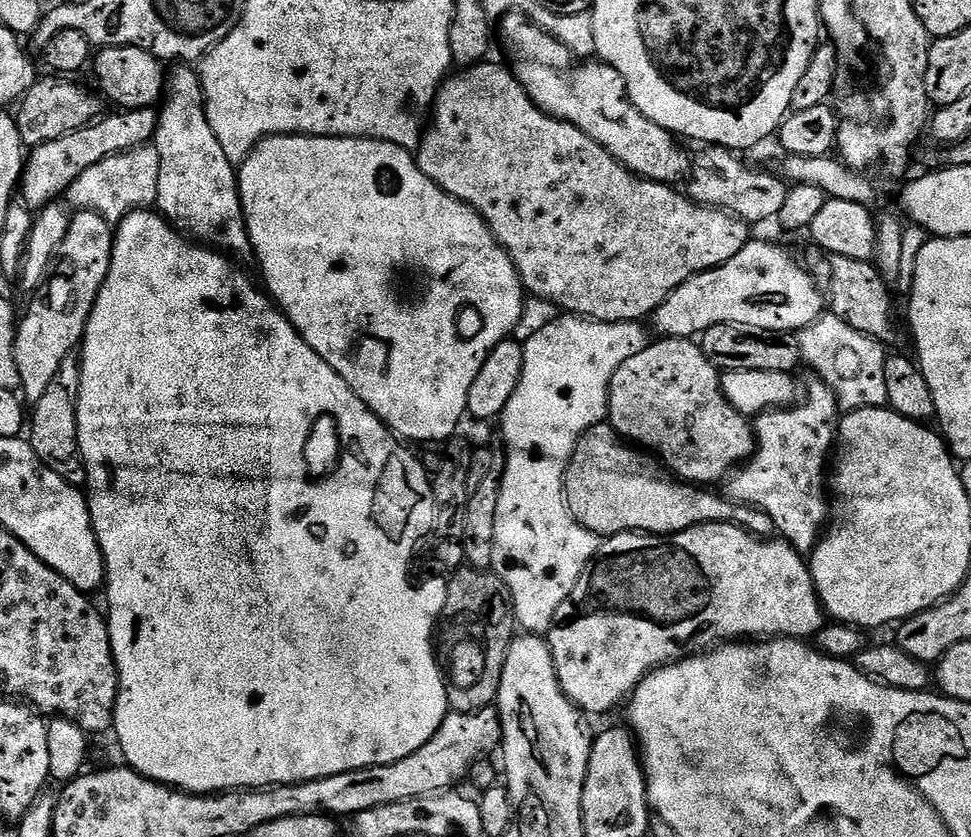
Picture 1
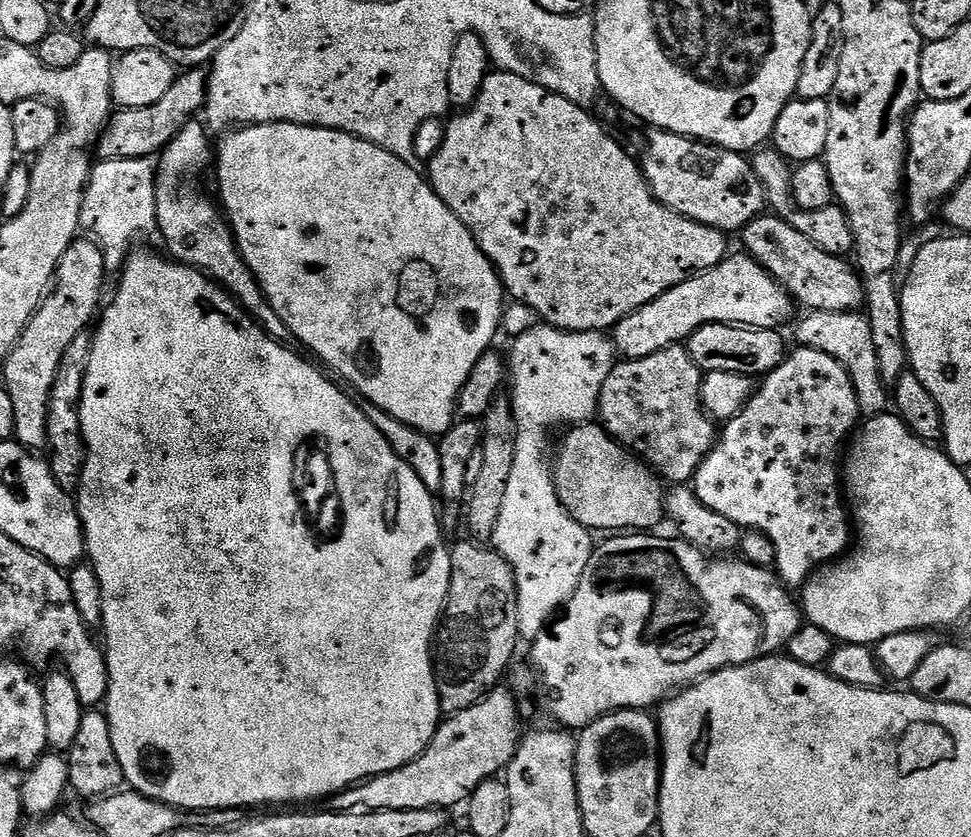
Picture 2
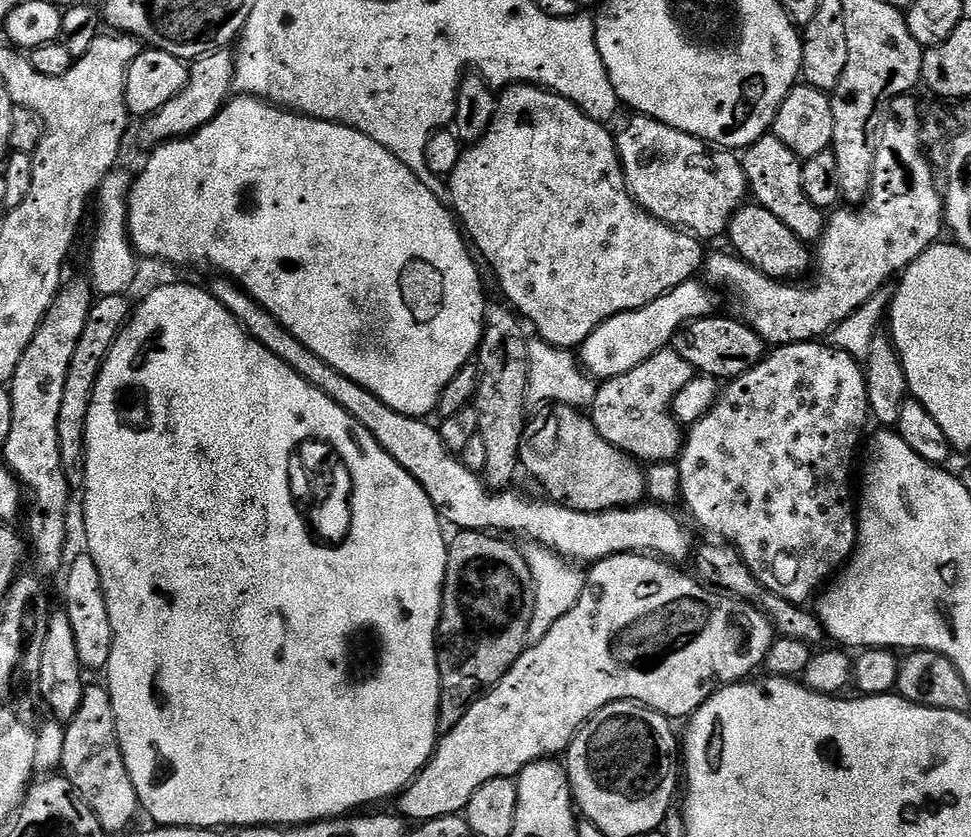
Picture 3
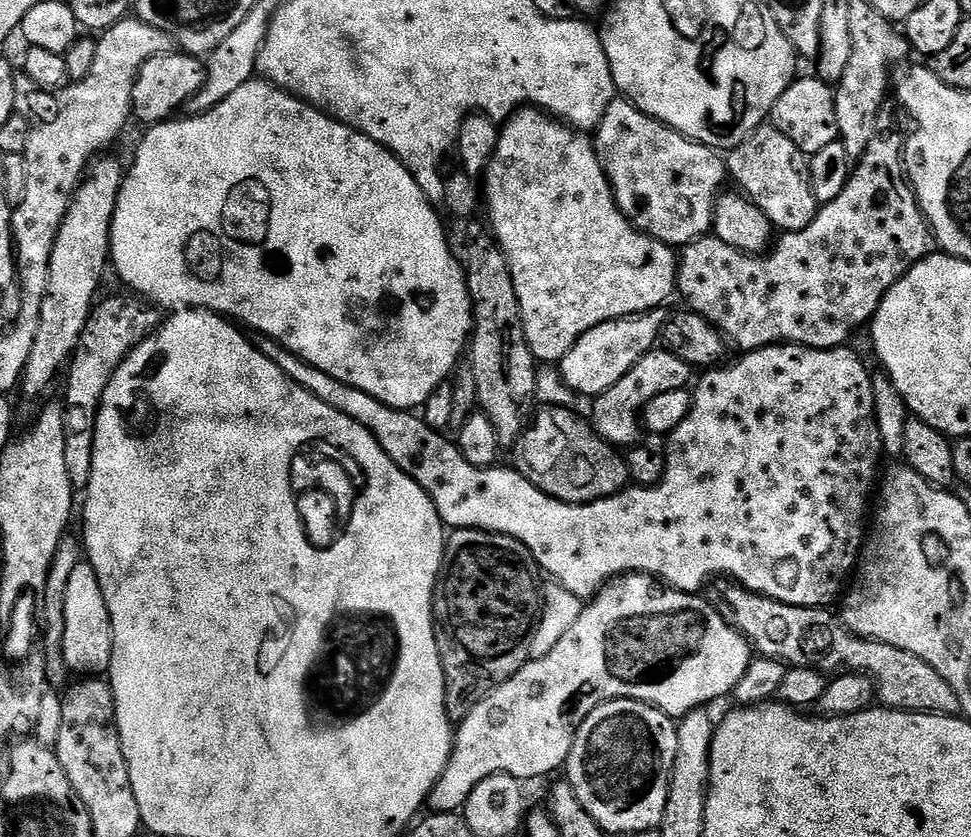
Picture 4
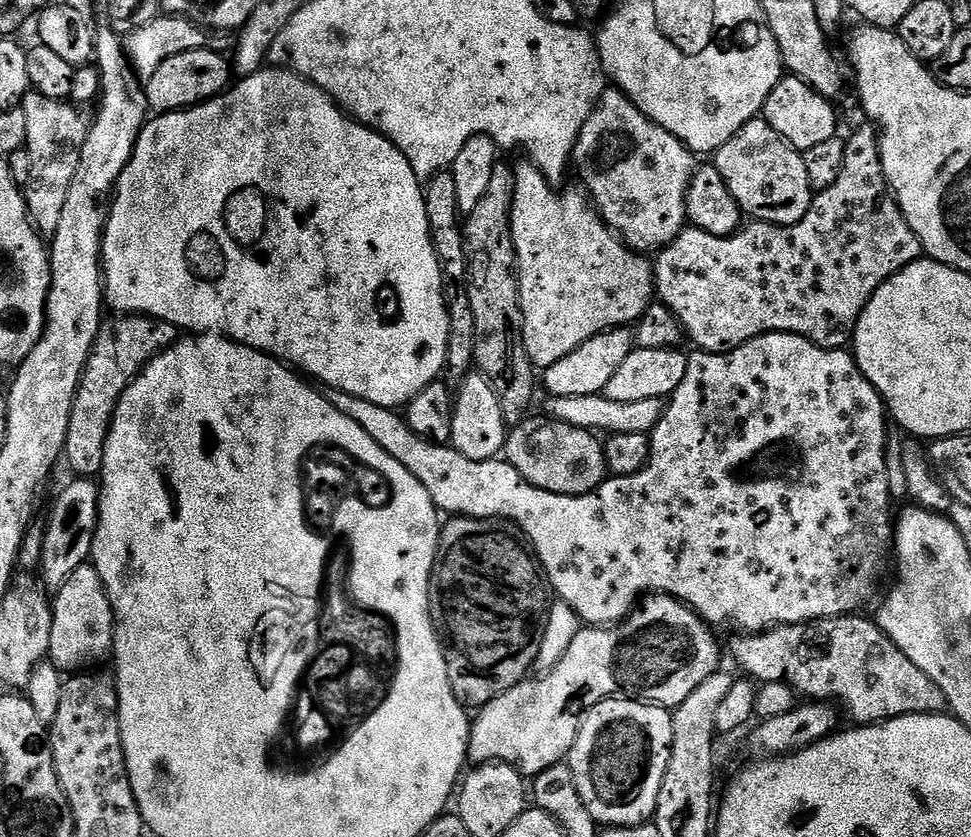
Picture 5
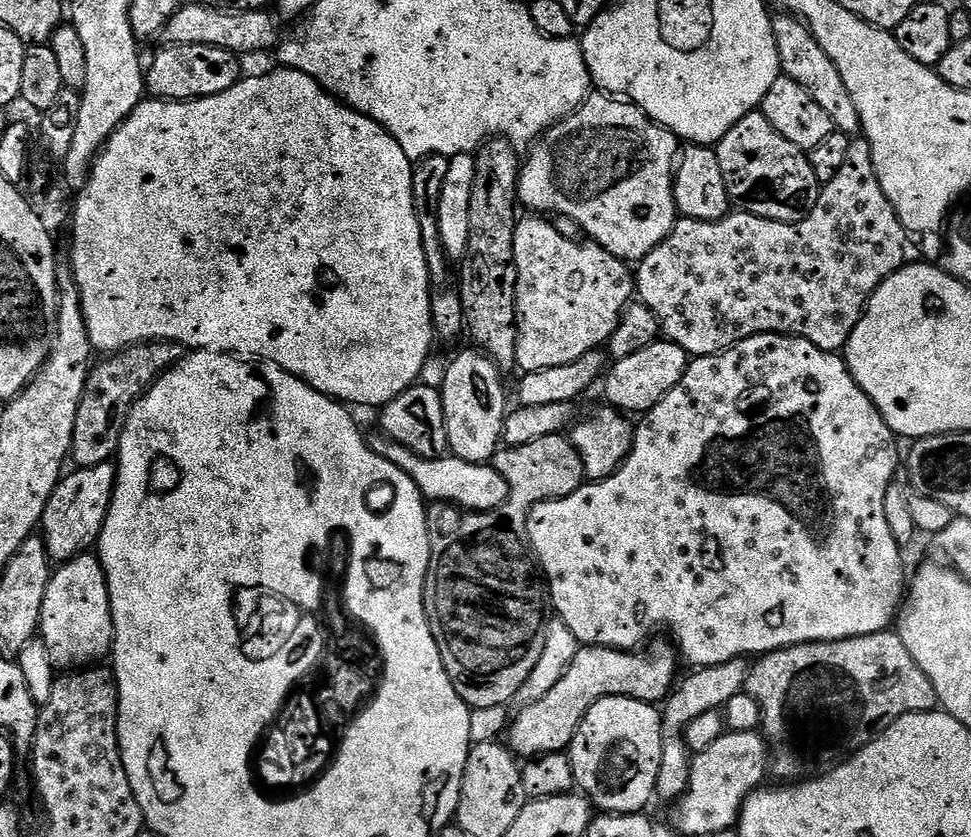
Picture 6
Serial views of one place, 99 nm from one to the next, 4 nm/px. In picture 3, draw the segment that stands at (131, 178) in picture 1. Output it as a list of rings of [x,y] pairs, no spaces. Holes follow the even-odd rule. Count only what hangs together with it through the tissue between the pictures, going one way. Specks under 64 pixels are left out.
[[[121,170],[107,175],[96,195],[98,216],[90,248],[90,283],[99,296],[127,295],[138,276],[138,256],[128,236],[128,196],[131,192],[131,177]]]

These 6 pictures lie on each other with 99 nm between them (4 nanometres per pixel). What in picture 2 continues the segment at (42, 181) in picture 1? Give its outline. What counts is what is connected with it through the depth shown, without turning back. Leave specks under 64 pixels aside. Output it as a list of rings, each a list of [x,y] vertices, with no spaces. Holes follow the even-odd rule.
[[[192,66],[181,71],[158,102],[150,106],[122,108],[113,111],[111,120],[104,127],[98,141],[101,161],[114,159],[146,159],[159,157],[164,148],[188,124],[201,115],[208,98],[208,72],[203,67]]]

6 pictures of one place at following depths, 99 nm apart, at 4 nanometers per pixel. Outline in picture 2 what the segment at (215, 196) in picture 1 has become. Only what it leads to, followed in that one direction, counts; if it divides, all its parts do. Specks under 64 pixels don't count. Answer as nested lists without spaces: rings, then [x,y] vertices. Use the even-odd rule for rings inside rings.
[[[193,122],[185,126],[185,128],[182,129],[182,131],[179,134],[177,134],[171,142],[169,142],[169,144],[164,148],[163,152],[161,152],[158,157],[158,167],[156,169],[156,194],[157,194],[156,228],[158,229],[158,233],[160,232],[161,238],[164,239],[165,246],[168,247],[169,253],[167,252],[167,255],[171,257],[173,261],[179,262],[181,264],[186,264],[188,265],[189,268],[196,268],[200,272],[203,272],[204,275],[211,276],[212,279],[215,280],[216,283],[220,285],[220,287],[224,288],[227,292],[229,292],[230,295],[234,297],[234,299],[237,300],[237,302],[239,302],[240,305],[243,306],[244,309],[247,310],[247,312],[251,314],[251,316],[256,321],[258,321],[258,323],[260,323],[260,325],[263,326],[264,329],[266,329],[267,332],[269,332],[269,334],[271,334],[274,339],[278,341],[278,343],[291,345],[294,340],[292,332],[286,326],[286,322],[282,322],[282,318],[278,318],[278,314],[274,310],[274,306],[270,306],[270,302],[266,298],[266,294],[262,290],[262,286],[258,282],[258,278],[254,278],[254,274],[250,270],[250,266],[246,266],[246,262],[244,261],[244,259],[242,258],[242,254],[240,253],[240,248],[236,244],[236,235],[232,233],[232,226],[231,224],[228,223],[228,218],[223,207],[221,207],[221,205],[217,203],[215,199],[213,199],[213,197],[212,197],[213,200],[212,201],[210,197],[203,196],[203,194],[200,193],[200,184],[198,181],[196,181],[196,179],[198,179],[199,176],[202,175],[203,172],[207,170],[207,168],[209,171],[210,165],[213,163],[214,160],[214,140],[212,144],[211,138],[208,137],[209,129],[205,127],[203,123],[201,124],[202,125],[200,125],[200,122]]]

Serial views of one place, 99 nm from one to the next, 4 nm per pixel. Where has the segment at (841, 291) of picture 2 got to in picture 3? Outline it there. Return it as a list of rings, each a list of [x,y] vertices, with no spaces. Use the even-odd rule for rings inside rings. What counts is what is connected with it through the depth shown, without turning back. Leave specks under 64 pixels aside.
[[[755,202],[745,203],[732,215],[728,224],[726,240],[729,240],[731,251],[740,259],[745,260],[754,270],[766,274],[772,280],[783,280],[785,282],[796,282],[804,276],[814,264],[814,256],[809,245],[797,238],[782,222],[782,218],[774,218],[770,210],[766,210]]]

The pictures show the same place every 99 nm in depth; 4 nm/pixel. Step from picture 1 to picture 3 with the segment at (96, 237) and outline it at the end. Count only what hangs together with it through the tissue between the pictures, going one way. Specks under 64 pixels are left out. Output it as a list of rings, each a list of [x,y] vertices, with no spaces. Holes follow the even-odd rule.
[[[87,279],[70,280],[56,293],[52,309],[44,317],[30,346],[26,346],[26,354],[22,354],[18,370],[14,370],[10,381],[14,423],[10,425],[10,438],[6,438],[6,446],[2,450],[3,463],[16,475],[27,495],[28,492],[32,495],[27,539],[31,555],[32,552],[36,555],[37,570],[48,576],[61,571],[65,563],[64,543],[68,540],[70,489],[58,446],[58,410],[62,407],[66,374],[70,374],[70,358],[74,358],[74,350],[78,350],[82,326],[86,326],[86,318],[94,303],[93,287]]]

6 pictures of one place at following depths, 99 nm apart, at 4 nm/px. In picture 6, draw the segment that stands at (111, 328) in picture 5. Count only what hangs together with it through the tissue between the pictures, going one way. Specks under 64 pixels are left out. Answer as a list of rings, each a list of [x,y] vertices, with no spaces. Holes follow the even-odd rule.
[[[154,340],[101,359],[104,361],[89,371],[80,399],[78,418],[74,420],[71,459],[76,459],[75,463],[82,468],[109,463],[119,453],[122,430],[136,401],[152,387],[158,377],[171,370],[185,355],[183,344],[171,340]]]

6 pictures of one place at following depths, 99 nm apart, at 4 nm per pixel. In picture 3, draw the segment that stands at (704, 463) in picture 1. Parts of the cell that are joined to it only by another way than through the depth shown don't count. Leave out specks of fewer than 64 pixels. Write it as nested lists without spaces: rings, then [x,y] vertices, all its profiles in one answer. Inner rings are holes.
[[[671,347],[663,348],[658,354],[646,358],[642,366],[634,366],[634,370],[603,381],[597,387],[590,405],[592,425],[610,446],[618,446],[618,450],[636,460],[654,464],[675,461],[686,436],[681,425],[672,419],[670,409],[678,390],[682,390],[693,375],[694,369],[686,358],[672,351]]]

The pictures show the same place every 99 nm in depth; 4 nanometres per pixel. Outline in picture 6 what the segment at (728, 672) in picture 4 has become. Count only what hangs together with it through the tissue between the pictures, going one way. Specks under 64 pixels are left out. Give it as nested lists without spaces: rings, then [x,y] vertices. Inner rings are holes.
[[[655,640],[643,650],[581,647],[574,662],[570,662],[570,670],[566,670],[558,686],[554,686],[554,690],[550,690],[550,694],[542,699],[523,705],[517,716],[515,713],[506,732],[511,751],[520,758],[535,758],[548,752],[564,752],[576,737],[576,731],[580,729],[582,718],[586,718],[590,706],[607,696],[625,696],[649,702],[667,700],[678,680],[678,648],[675,643],[667,644],[664,640]]]

